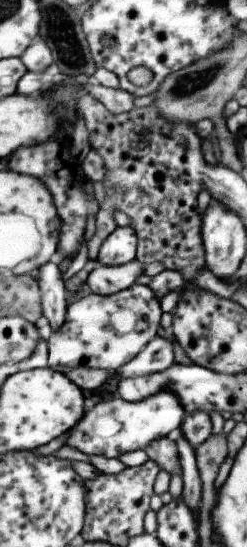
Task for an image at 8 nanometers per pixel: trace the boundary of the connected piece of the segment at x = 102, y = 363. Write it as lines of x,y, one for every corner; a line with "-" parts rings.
134,282
128,288
111,295
97,295
86,291
67,305
64,324
55,333
51,332
47,344
48,368
62,374
68,367
88,367
113,373
125,362
132,360
156,336
161,314
159,300
148,285

